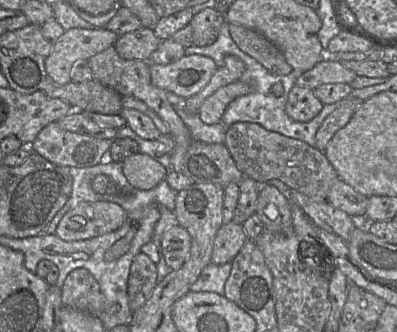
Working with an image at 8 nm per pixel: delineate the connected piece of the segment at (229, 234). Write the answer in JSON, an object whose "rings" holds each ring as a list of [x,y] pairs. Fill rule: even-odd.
{"rings":[[[225,221],[213,242],[212,262],[218,265],[231,263],[247,241],[249,239],[242,225]]]}

